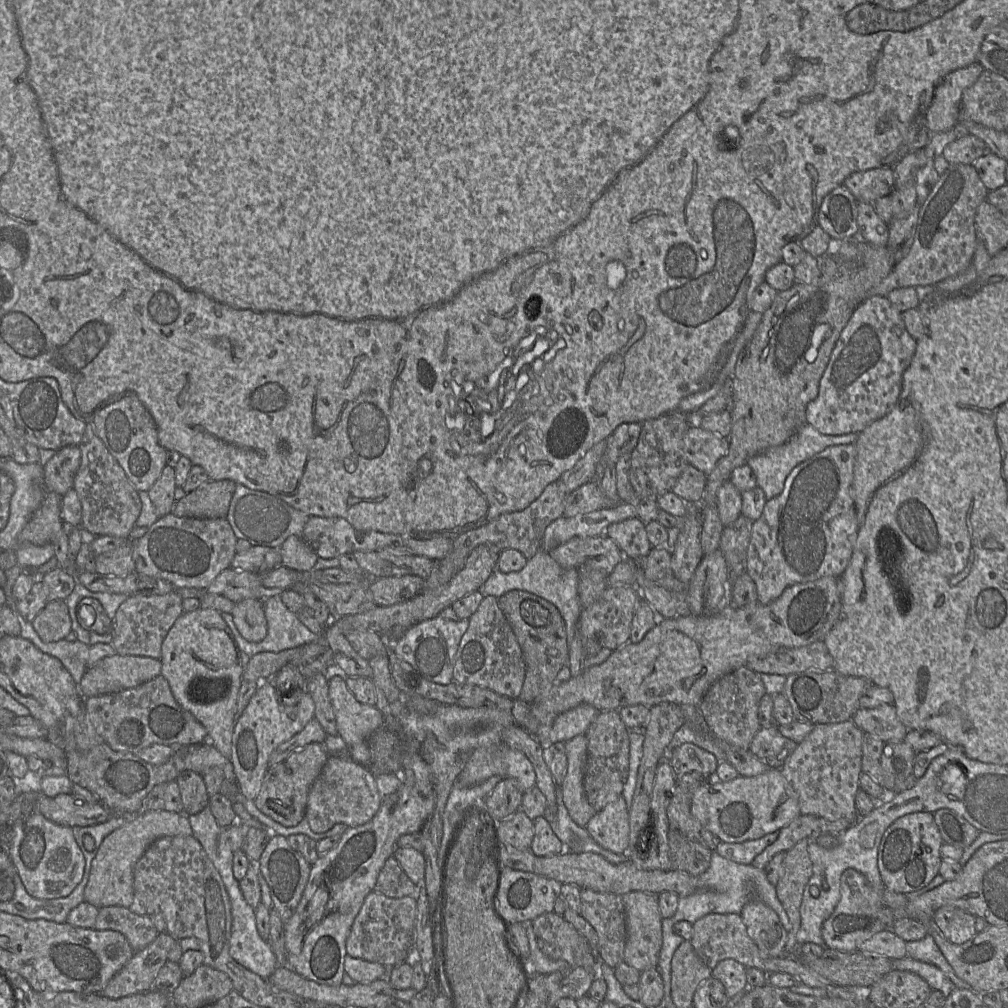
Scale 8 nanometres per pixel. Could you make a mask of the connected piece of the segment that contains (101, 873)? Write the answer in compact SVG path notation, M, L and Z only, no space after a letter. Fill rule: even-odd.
M142 810L133 820L106 836L92 861L90 876L84 889L84 901L99 909L108 906L129 908L134 900L135 864L155 840L164 836L193 835L188 817L184 812Z

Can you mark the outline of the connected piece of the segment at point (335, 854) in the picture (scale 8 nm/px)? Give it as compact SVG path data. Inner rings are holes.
M403 783L403 785L395 793L391 794L386 799L383 799L380 809L370 821L361 826L348 827L346 831L342 834L339 842L326 854L320 856L313 865L311 865L310 875L306 887L303 891L301 900L292 917L284 924L285 948L287 953L287 966L285 967L288 967L290 970L303 976L304 978L317 982L319 984L325 984L330 986L339 986L342 984L343 975L345 974L344 962L345 957L347 955L346 940L350 934L354 919L358 915L366 896L374 890L379 872L383 868L386 860L394 855L394 851L398 846L397 841L399 837L404 834L420 832L425 822L432 816L434 808L434 790L433 795L425 797L422 796L414 787Z

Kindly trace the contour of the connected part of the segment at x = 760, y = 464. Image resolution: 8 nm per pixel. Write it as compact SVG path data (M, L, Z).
M806 423L783 445L771 447L747 460L755 478L756 484L764 493L766 500L778 496L784 488L784 483L790 472L800 463L808 460L825 448L839 444L855 443L858 439L856 432L843 435L825 435L815 427Z

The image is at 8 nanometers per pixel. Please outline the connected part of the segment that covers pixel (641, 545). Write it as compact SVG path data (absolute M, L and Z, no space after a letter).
M628 518L611 524L605 532L612 539L624 555L634 561L642 561L652 550L645 523L639 518Z

